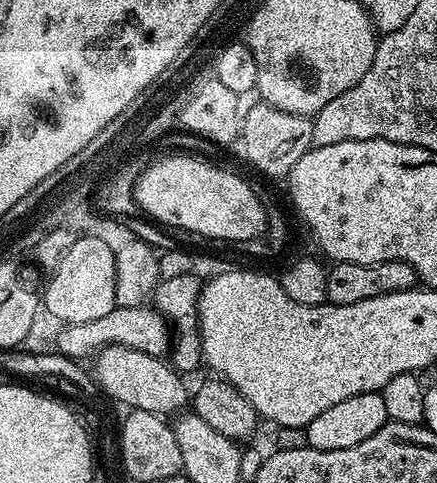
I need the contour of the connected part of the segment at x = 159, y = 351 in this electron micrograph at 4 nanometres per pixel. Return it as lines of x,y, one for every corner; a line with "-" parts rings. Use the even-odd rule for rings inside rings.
153,306
114,307
112,313
105,317
96,317
96,321
68,323
61,328
62,332
55,337
53,345
60,354
79,361
86,361
103,347
118,343
121,347
143,351
155,357
162,357
170,350
172,331
165,319
154,310

